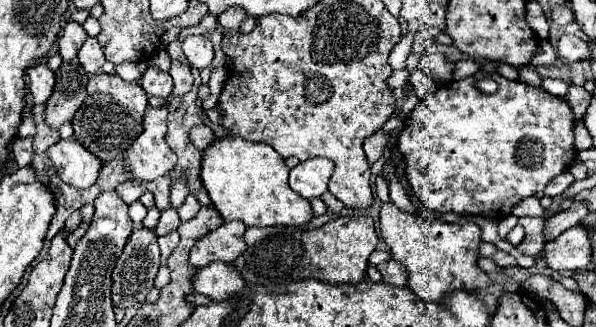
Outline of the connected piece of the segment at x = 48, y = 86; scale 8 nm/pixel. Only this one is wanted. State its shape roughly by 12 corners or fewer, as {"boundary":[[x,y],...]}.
{"boundary":[[46,64],[26,70],[34,104],[46,104],[54,72]]}

